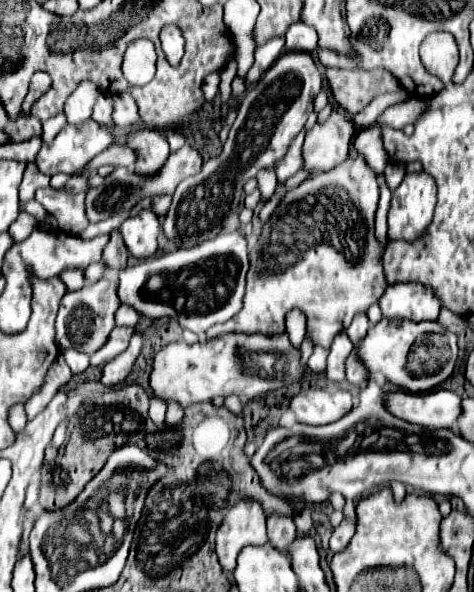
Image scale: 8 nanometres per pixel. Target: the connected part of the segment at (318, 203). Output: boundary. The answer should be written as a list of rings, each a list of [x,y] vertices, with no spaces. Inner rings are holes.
[[[353,154],[343,164],[335,166],[331,172],[321,172],[297,188],[289,190],[269,222],[265,224],[257,246],[249,256],[247,286],[243,296],[243,308],[229,322],[219,324],[207,332],[207,338],[215,338],[227,332],[261,332],[261,334],[279,334],[285,328],[285,314],[291,308],[299,308],[307,316],[307,330],[313,336],[313,342],[329,348],[335,334],[349,328],[355,312],[365,312],[371,304],[379,300],[385,290],[385,276],[381,268],[381,248],[375,242],[373,222],[379,202],[379,182],[377,172],[369,168],[363,156]]]

